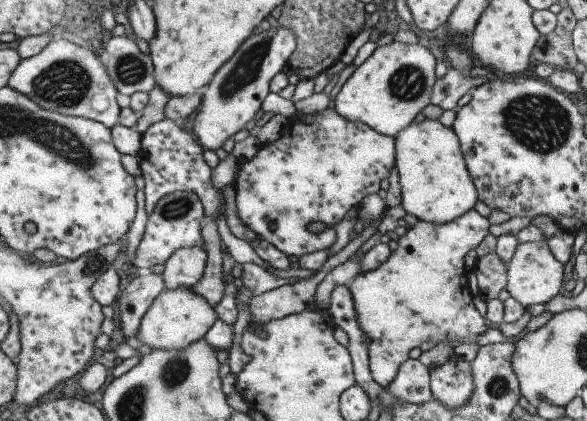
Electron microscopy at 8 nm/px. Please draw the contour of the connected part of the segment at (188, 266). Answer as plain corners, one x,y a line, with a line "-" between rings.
182,247
175,250
164,263
163,279
166,289
195,288
203,277
207,252
202,247

